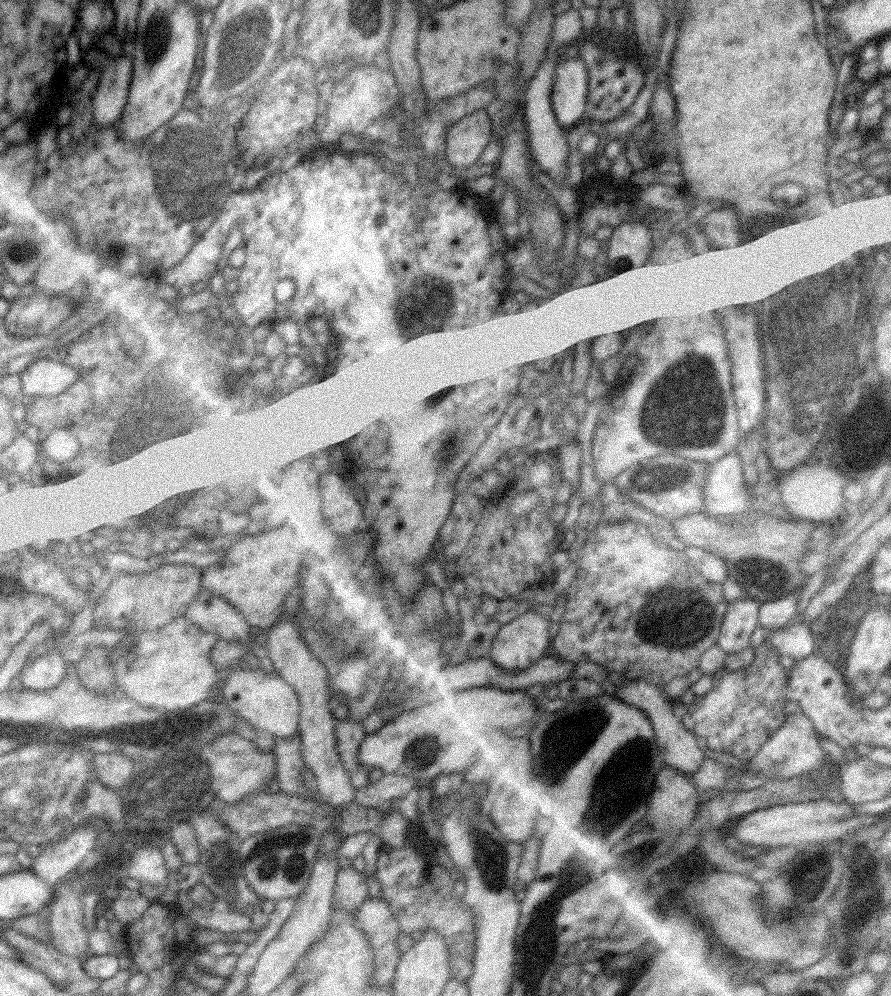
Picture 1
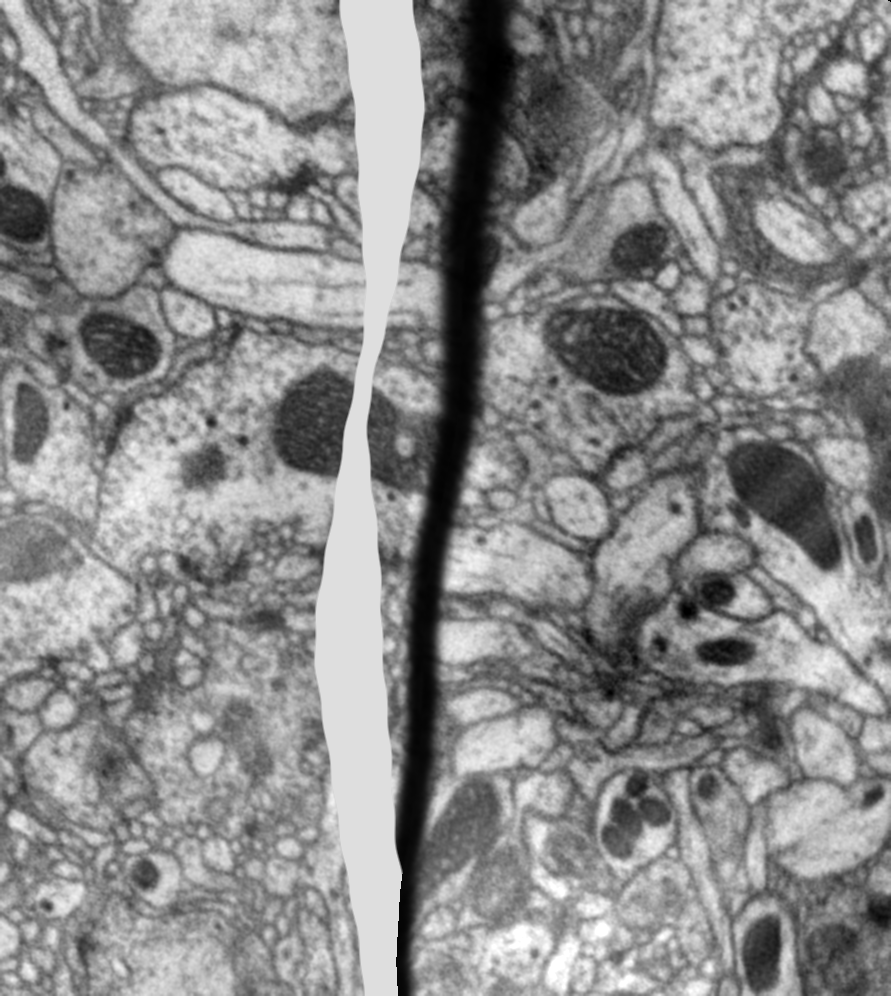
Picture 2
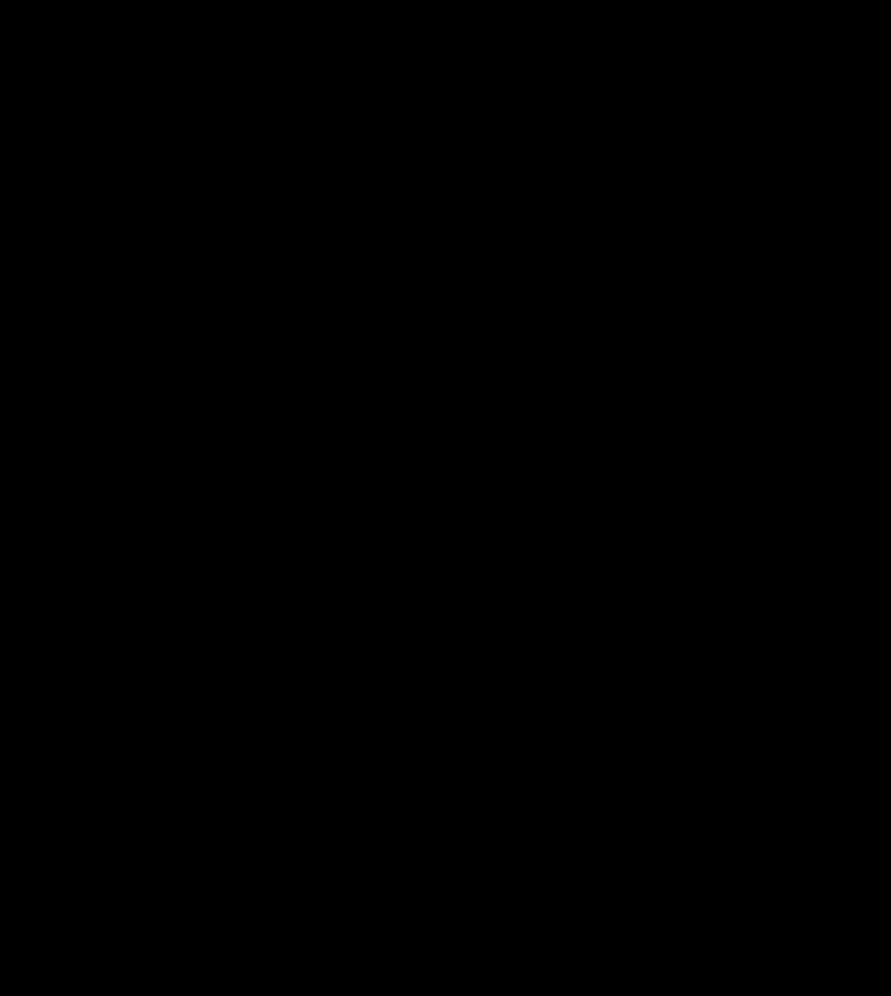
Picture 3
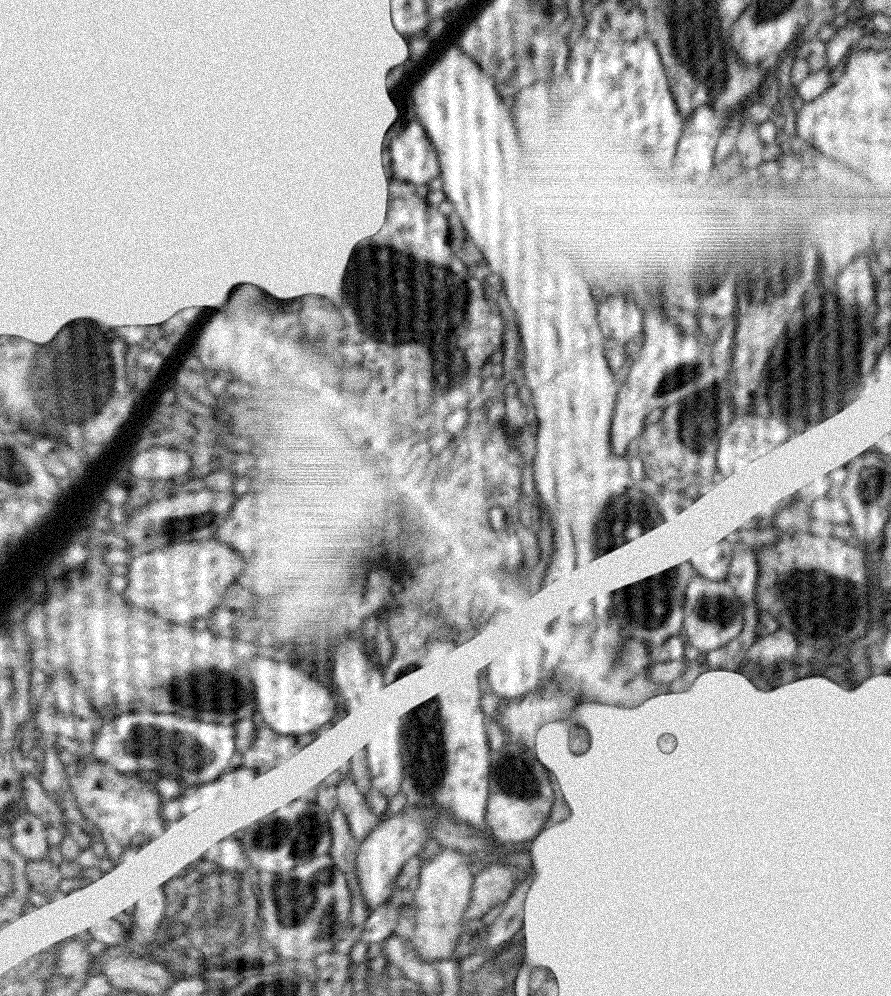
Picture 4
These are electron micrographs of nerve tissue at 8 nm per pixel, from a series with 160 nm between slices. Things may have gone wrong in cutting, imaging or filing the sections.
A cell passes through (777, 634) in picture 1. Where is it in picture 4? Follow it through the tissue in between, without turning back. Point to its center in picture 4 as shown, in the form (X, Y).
(713, 614)

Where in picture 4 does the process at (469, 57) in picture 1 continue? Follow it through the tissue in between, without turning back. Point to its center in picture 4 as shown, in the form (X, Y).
(497, 10)

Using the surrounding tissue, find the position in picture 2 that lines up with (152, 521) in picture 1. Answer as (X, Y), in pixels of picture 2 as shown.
(278, 760)

